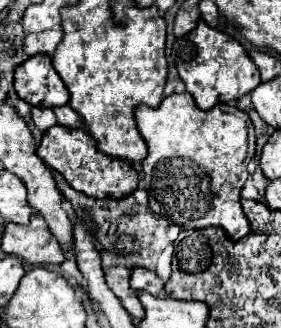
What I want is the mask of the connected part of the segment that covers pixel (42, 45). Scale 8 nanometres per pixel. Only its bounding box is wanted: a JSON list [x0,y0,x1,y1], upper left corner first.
[24,28,62,56]

